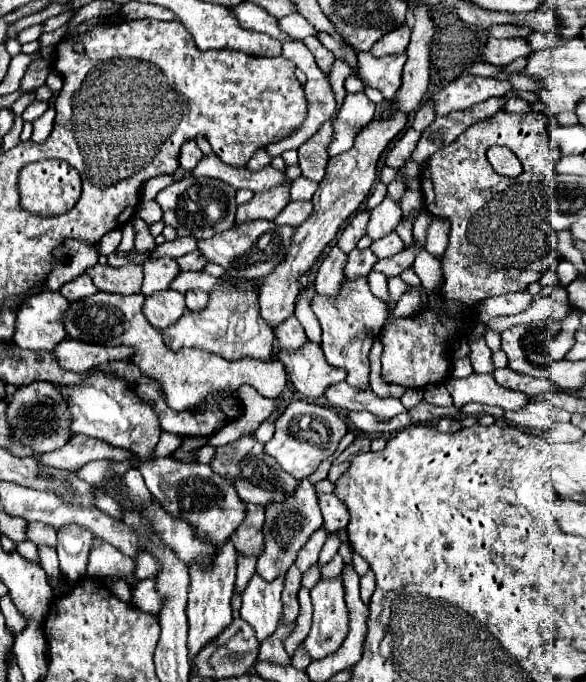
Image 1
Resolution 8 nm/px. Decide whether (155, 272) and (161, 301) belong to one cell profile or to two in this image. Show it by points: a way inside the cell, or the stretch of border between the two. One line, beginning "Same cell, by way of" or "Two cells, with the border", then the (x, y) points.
Two cells, with the border (145, 297), (151, 296), (152, 294), (155, 294), (159, 291), (171, 289)

